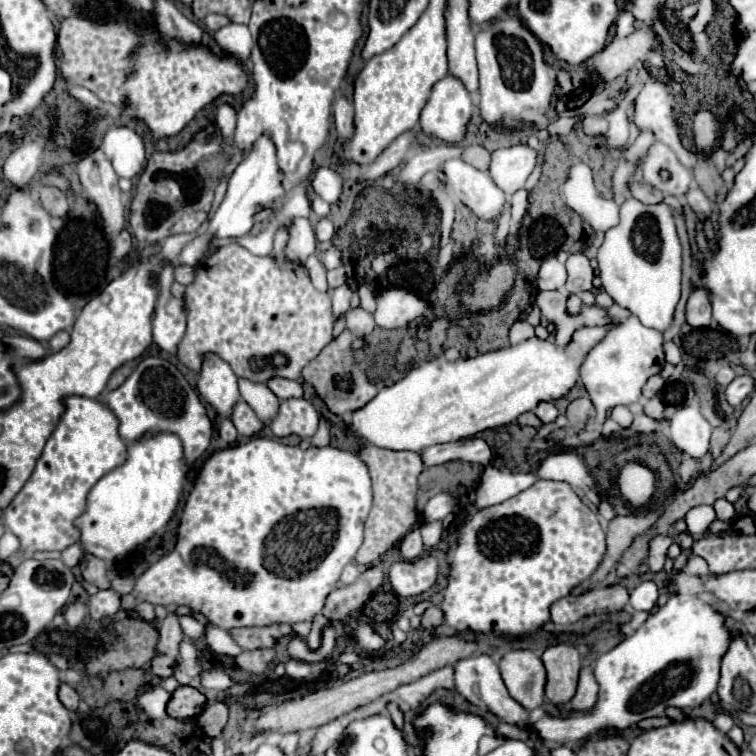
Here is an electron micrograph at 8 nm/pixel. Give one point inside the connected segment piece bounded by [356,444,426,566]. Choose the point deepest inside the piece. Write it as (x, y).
(394, 474)

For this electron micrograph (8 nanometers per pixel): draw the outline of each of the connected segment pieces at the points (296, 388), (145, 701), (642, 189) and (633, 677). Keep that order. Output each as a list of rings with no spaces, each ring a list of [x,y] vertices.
[[[272,378],[268,382],[268,388],[280,398],[280,400],[288,400],[288,398],[300,398],[304,394],[300,382],[296,380],[288,380],[288,378]]]
[[[152,688],[138,698],[138,708],[150,720],[164,720],[166,718],[166,704],[170,700],[170,692],[162,688]]]
[[[632,182],[630,192],[632,192],[632,196],[636,200],[640,200],[644,204],[660,204],[660,202],[664,202],[664,194],[660,190],[656,190],[656,188],[644,184],[644,182]]]
[[[670,594],[668,602],[650,614],[648,620],[618,646],[596,660],[594,676],[600,686],[598,702],[590,712],[571,715],[570,718],[544,716],[530,728],[500,722],[496,734],[530,742],[532,731],[538,732],[546,744],[567,743],[587,739],[596,732],[614,728],[626,730],[644,718],[664,716],[668,706],[682,710],[700,706],[716,690],[720,680],[720,660],[732,644],[732,630],[726,626],[726,616],[712,604],[700,598],[682,598]]]

